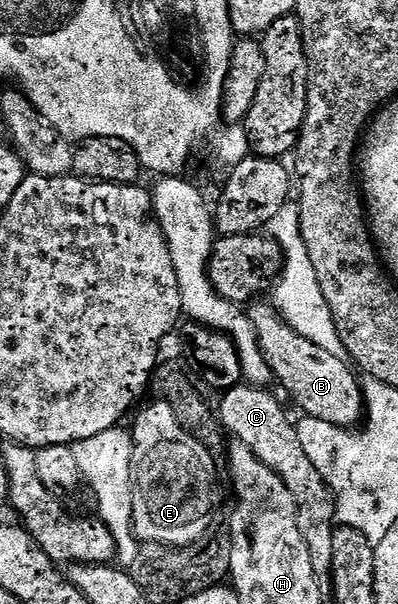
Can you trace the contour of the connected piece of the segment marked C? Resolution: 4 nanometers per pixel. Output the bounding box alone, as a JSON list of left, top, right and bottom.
[221,382,335,574]

